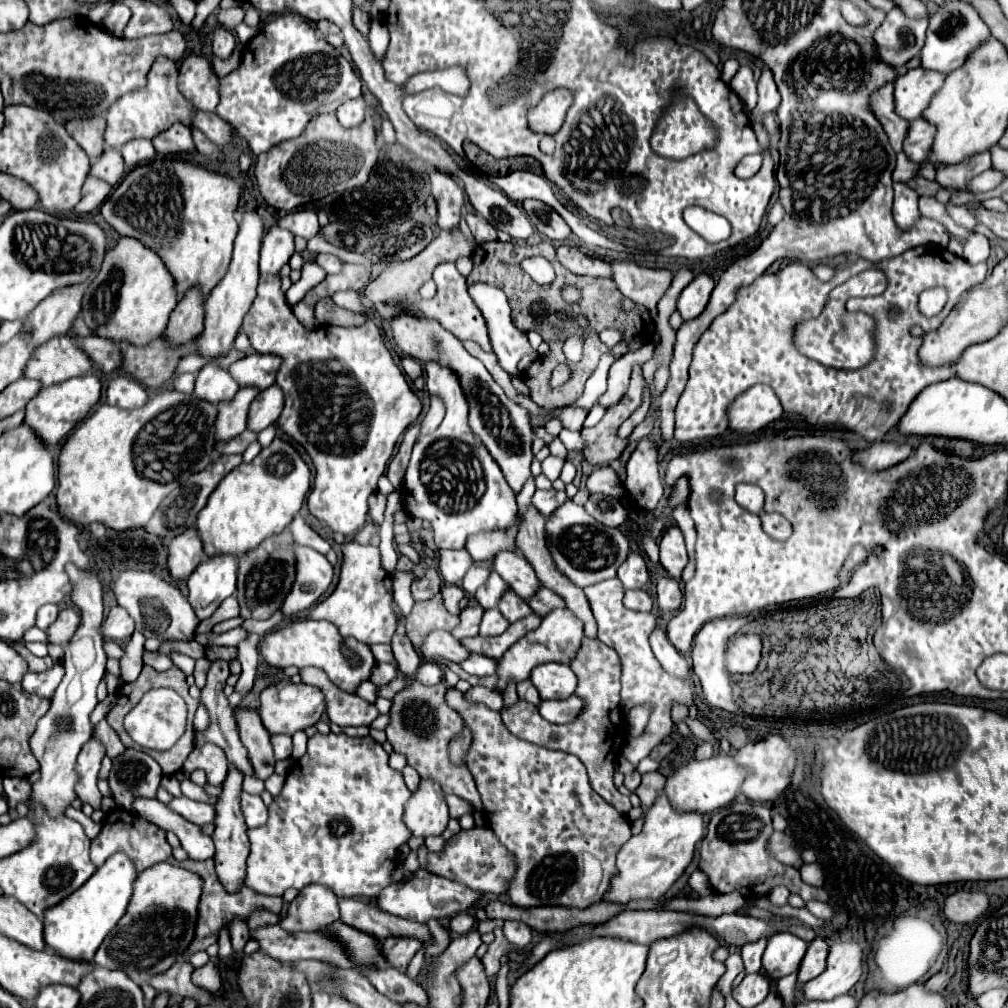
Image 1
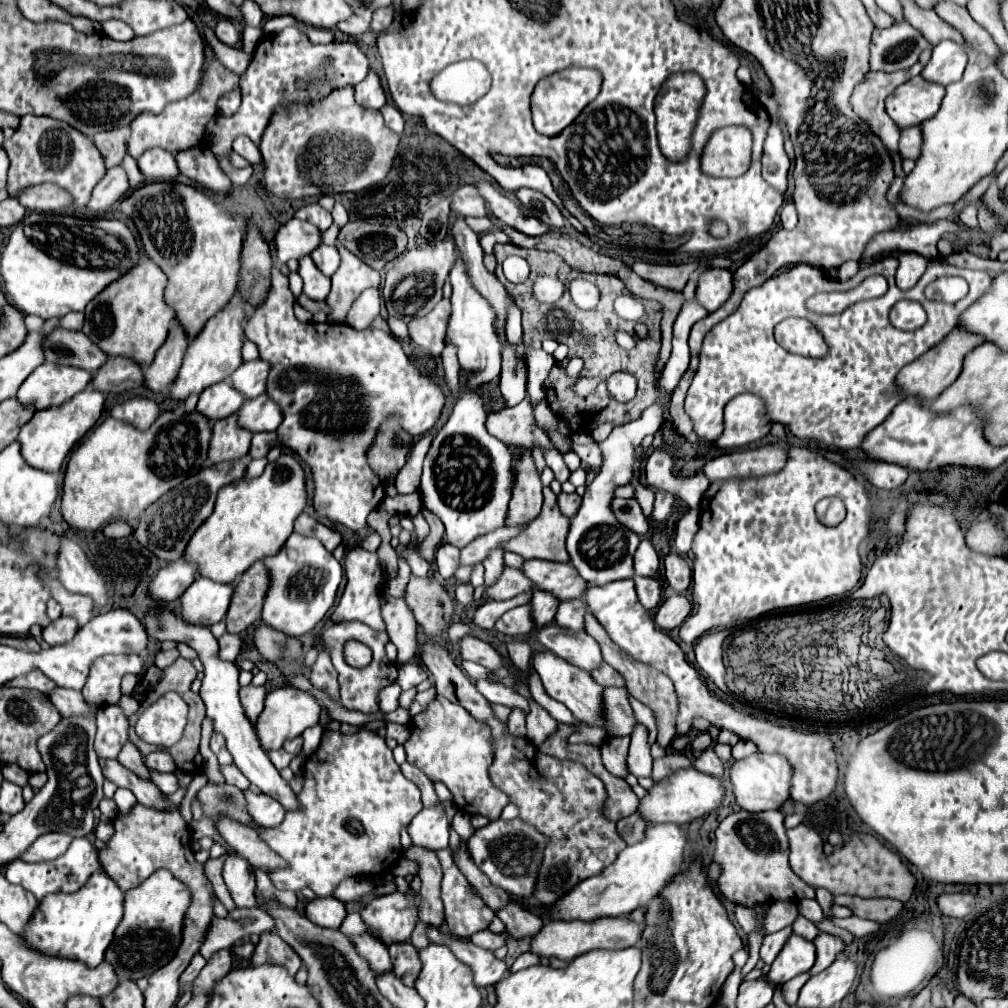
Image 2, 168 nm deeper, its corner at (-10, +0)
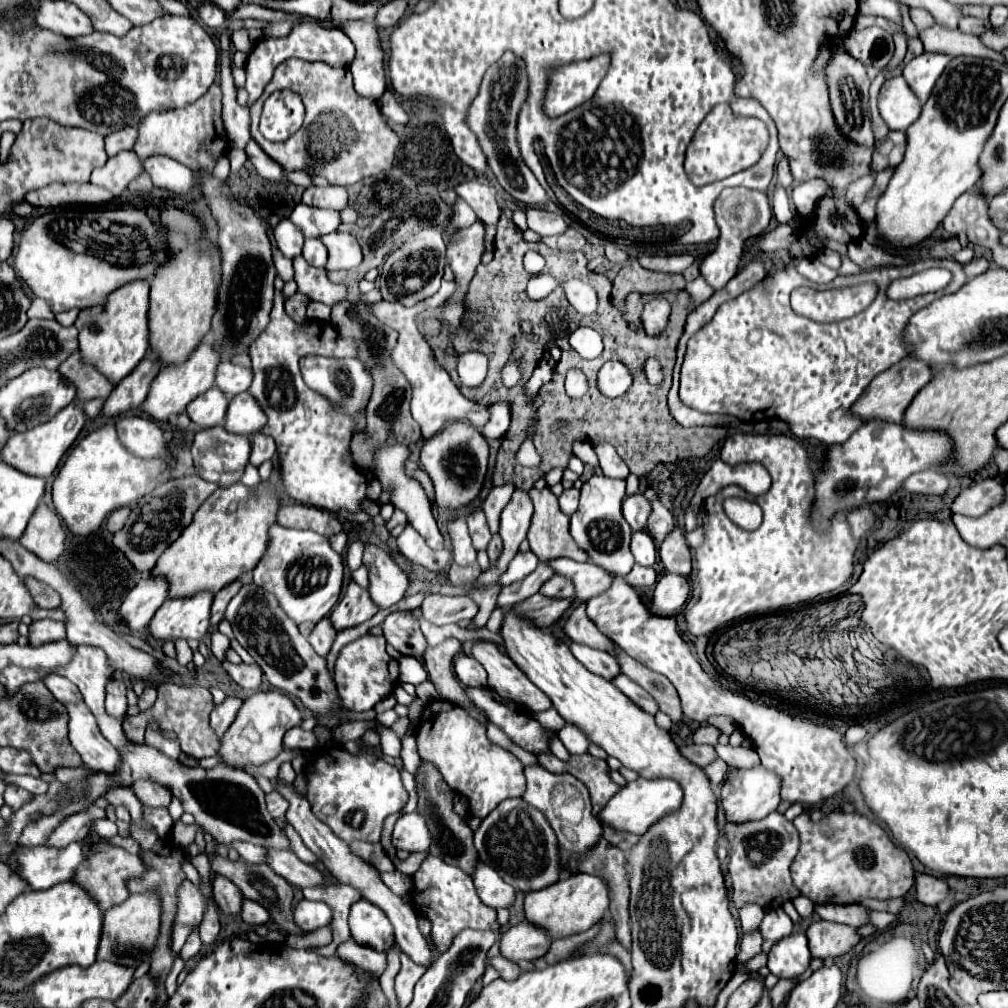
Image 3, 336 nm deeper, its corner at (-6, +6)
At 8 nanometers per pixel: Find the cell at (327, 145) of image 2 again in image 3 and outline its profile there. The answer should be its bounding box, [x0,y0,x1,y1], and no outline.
[250,58,398,186]

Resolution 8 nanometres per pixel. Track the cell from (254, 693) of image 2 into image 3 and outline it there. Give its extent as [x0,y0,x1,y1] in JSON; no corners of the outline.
[222,662,262,690]

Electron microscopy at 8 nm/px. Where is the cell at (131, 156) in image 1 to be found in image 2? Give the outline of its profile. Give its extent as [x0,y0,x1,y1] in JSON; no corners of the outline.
[138,148,178,182]

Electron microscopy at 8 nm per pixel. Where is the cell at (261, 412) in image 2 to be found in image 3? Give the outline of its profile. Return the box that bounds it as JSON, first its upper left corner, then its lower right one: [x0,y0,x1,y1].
[224,392,266,436]

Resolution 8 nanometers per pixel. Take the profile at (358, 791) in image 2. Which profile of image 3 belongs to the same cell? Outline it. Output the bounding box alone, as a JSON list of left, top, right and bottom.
[308,748,408,844]

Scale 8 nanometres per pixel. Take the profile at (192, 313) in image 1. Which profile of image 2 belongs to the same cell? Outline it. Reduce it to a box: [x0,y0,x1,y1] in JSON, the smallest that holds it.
[144,320,190,392]

